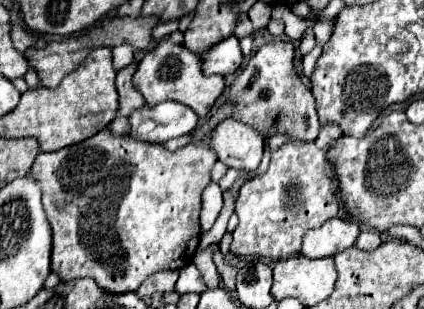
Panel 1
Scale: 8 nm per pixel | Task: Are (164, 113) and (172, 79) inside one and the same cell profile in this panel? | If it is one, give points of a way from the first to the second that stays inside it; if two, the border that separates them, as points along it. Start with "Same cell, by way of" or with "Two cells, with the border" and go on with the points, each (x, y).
Two cells, with the border (145, 106), (154, 108), (164, 101), (175, 101), (191, 107), (201, 121)

